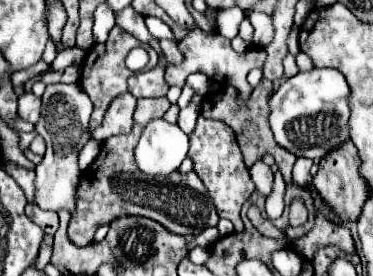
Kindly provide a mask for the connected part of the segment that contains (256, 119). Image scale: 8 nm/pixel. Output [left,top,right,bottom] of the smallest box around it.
[201,84,297,185]

